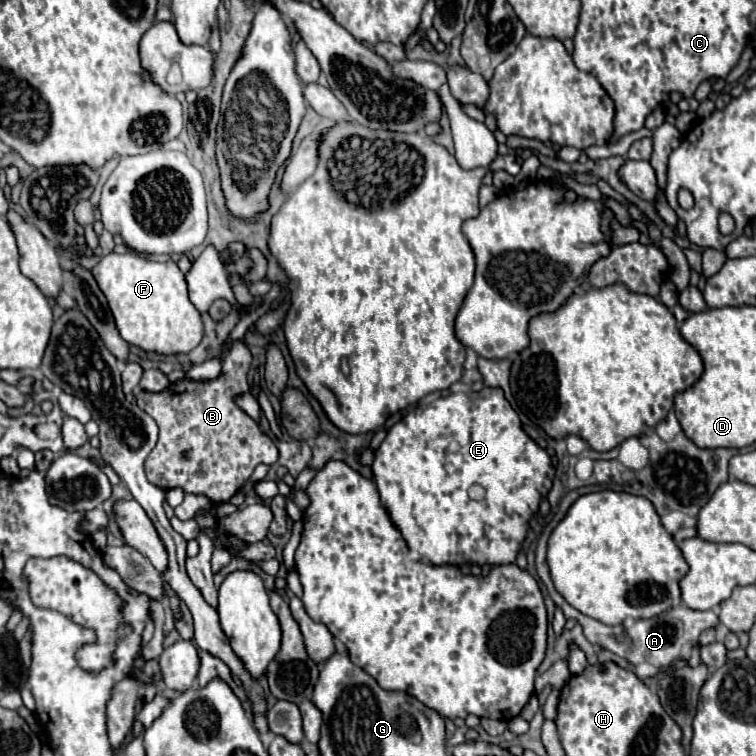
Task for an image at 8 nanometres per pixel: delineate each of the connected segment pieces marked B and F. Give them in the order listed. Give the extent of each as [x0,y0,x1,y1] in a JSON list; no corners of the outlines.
[[136,340,278,504],[92,252,202,356]]

